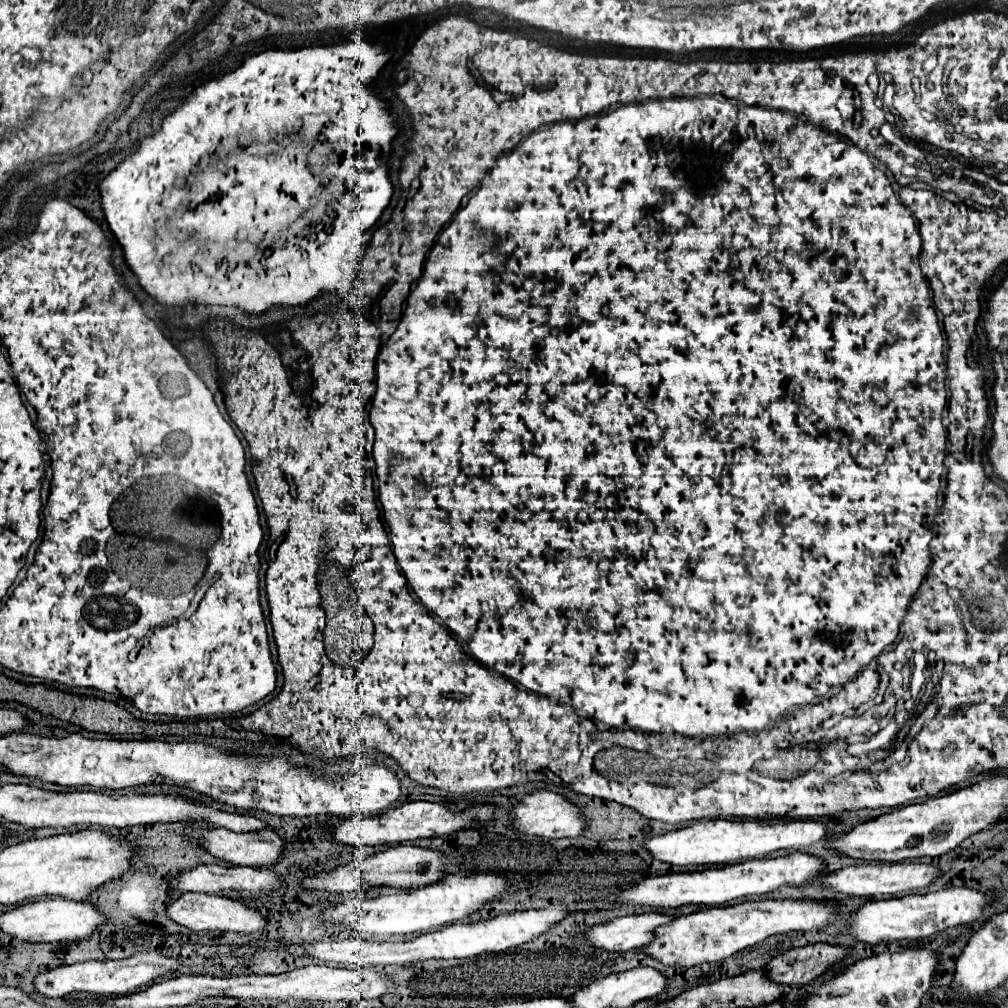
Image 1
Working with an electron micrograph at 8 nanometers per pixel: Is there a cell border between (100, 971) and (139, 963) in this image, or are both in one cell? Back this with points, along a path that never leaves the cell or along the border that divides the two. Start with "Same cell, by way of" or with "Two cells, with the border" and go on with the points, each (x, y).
Same cell, by way of (105, 980), (118, 979), (134, 973)

